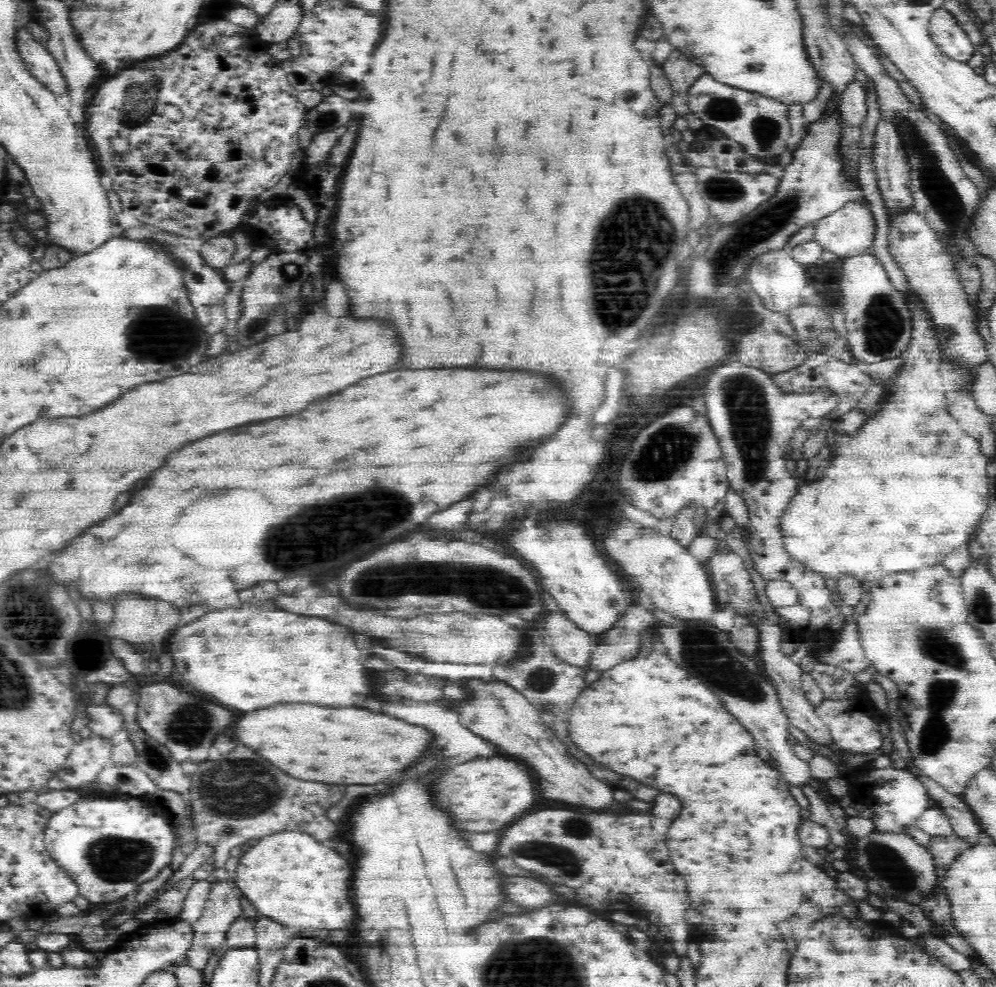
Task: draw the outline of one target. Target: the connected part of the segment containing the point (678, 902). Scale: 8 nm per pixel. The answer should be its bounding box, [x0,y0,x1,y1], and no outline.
[496,808,692,956]

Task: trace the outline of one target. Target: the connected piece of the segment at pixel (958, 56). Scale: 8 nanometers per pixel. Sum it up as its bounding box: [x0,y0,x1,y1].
[928,7,975,63]

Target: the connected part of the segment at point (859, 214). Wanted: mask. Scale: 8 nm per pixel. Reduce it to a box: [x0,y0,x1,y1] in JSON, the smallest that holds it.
[813,202,876,257]

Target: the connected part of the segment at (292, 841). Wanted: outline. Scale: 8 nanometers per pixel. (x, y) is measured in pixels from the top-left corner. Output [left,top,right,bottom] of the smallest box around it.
[235,830,356,928]

